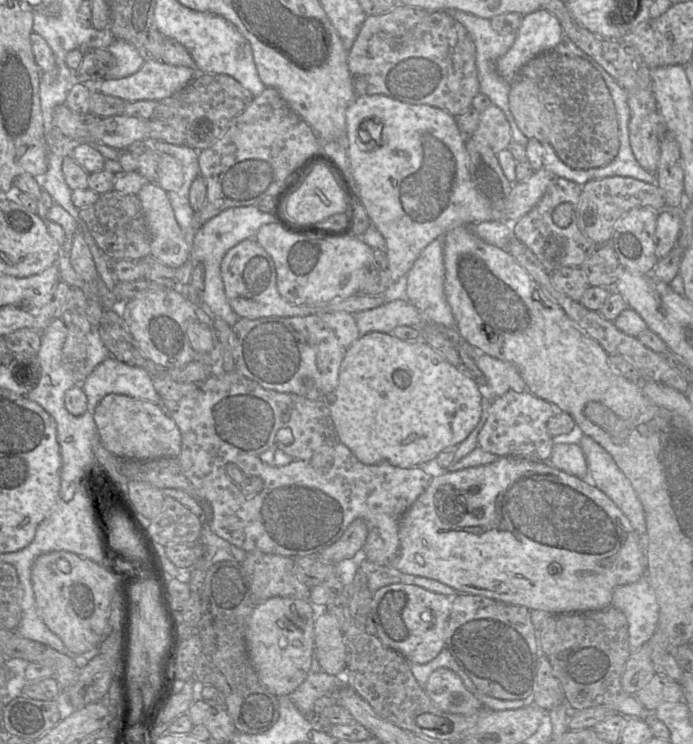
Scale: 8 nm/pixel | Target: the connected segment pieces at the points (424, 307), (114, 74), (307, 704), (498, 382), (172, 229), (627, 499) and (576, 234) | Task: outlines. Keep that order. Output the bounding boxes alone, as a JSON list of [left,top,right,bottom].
[[405,238,455,327],[104,39,144,79],[288,672,346,715],[476,355,527,399],[139,183,190,269],[579,435,646,535],[513,177,597,273]]

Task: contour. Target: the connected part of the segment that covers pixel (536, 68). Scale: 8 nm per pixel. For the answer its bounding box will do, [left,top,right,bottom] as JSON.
[508,50,619,169]

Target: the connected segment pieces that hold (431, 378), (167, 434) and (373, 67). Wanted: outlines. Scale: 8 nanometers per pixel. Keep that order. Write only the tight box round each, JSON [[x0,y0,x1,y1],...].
[[323,333,481,468],[94,394,180,461],[348,3,479,116]]

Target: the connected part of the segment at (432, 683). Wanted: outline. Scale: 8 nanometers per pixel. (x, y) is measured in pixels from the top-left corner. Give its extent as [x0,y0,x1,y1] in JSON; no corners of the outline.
[425,668,484,715]

